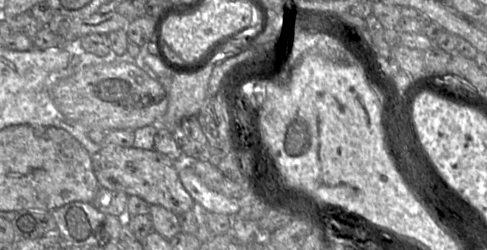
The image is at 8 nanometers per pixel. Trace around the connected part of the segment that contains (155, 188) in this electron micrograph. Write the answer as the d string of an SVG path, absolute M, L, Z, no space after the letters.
M107 145L92 155L92 167L101 188L140 197L149 205L163 206L177 215L196 210L194 199L179 178L178 163L154 148L146 150L133 146Z

